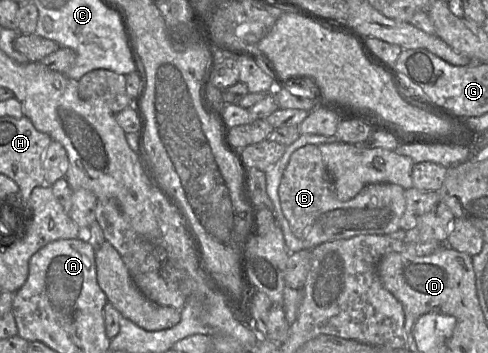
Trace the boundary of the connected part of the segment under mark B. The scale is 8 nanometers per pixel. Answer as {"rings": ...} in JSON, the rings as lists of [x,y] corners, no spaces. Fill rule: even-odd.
{"rings":[[[307,144],[295,150],[283,172],[278,194],[284,217],[295,237],[300,239],[308,250],[325,243],[349,239],[359,235],[390,235],[400,229],[400,222],[406,208],[404,189],[396,184],[375,183],[366,185],[348,201],[336,198],[334,186],[317,145]]]}

